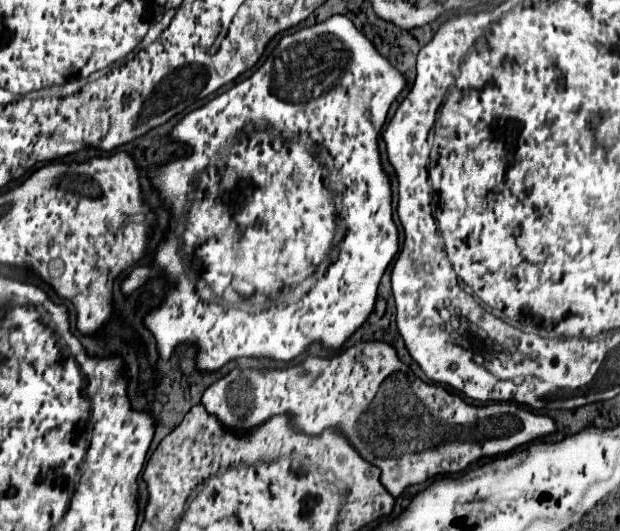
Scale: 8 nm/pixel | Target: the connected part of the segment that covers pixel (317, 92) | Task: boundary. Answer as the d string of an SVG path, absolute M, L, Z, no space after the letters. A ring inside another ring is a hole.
M331 16L321 24L283 36L279 46L253 76L219 94L203 108L187 114L173 128L173 140L189 144L191 154L151 170L149 176L173 210L174 229L168 229L161 242L157 254L159 266L135 268L121 284L125 294L133 292L157 270L167 272L167 276L177 282L177 288L167 292L165 302L145 316L145 326L153 332L161 358L167 360L181 342L195 342L199 346L199 370L213 372L225 362L241 356L265 356L289 362L313 342L321 342L327 348L339 348L367 320L375 306L379 280L399 250L399 232L391 218L391 186L379 162L377 140L387 110L403 86L405 78L401 72L397 72L375 50L349 18ZM309 144L317 146L317 150L327 150L335 168L345 174L341 176L341 196L335 196L337 192L323 184L323 168L307 152ZM217 158L225 160L223 168L217 168ZM191 164L203 168L191 172ZM339 224L343 228L339 254L333 256L325 272L317 274L319 266L325 266L327 262L325 256ZM313 274L317 276L317 282L299 302L271 300L277 294L289 292L289 288L295 288L301 280ZM199 278L213 288L219 300L201 300L197 292Z

